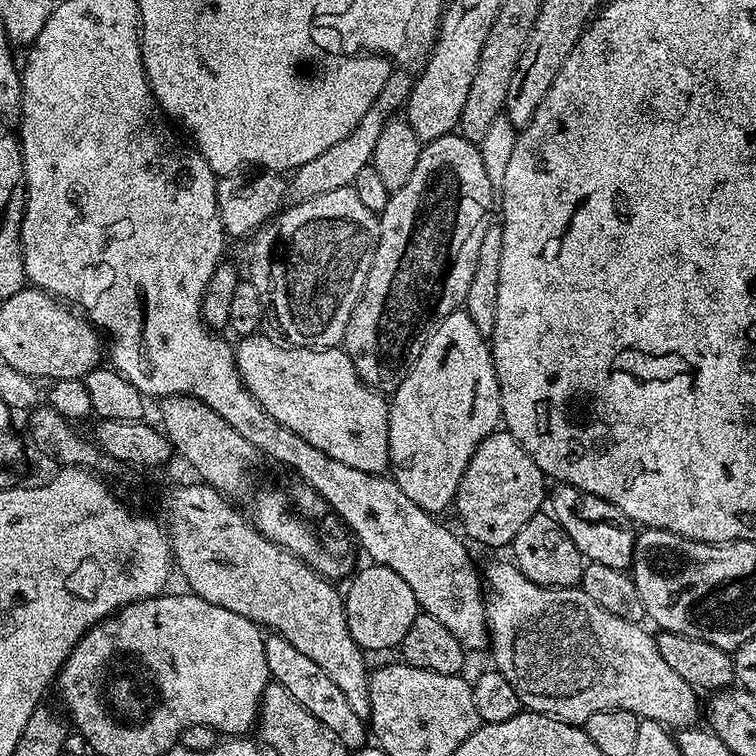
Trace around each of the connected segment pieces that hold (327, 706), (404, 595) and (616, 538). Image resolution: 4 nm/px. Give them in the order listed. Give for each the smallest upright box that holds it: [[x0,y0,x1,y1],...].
[[264,635,370,754],[343,563,418,653],[550,483,638,570]]

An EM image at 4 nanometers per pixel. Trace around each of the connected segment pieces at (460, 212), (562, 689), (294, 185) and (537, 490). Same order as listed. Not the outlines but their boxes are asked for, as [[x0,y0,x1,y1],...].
[[342,134,494,394],[484,563,702,729],[286,70,414,205],[454,430,546,549]]

